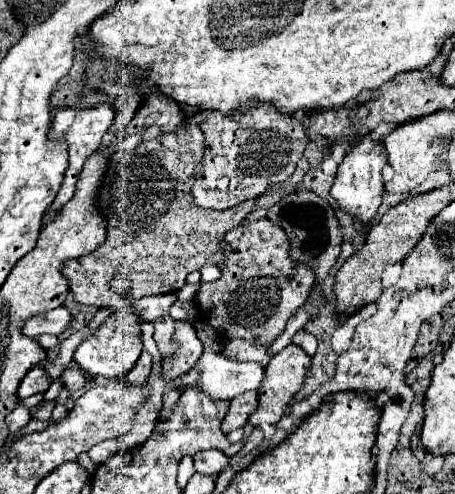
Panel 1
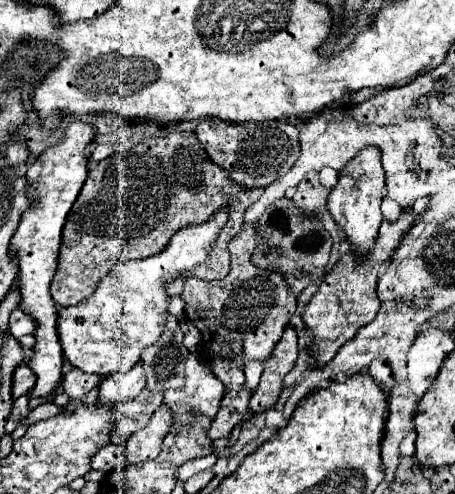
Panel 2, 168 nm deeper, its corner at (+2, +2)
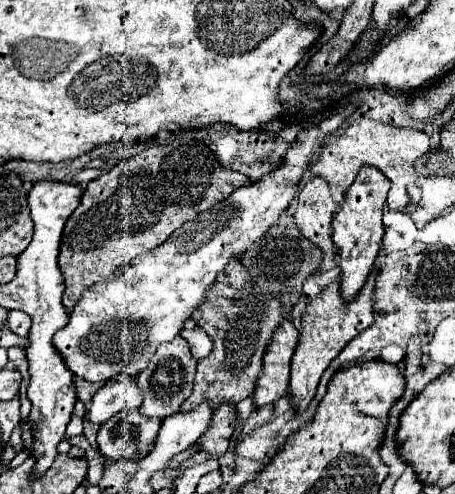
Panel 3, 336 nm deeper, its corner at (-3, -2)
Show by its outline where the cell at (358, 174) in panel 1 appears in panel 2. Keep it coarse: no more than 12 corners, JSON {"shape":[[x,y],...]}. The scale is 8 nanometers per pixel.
{"shape":[[376,146],[340,172],[328,208],[352,250],[382,224],[384,168]]}

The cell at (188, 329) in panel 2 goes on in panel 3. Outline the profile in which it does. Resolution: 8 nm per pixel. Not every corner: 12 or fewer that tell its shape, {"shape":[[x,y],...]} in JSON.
{"shape":[[197,326],[183,330],[195,360],[209,356],[213,340]]}

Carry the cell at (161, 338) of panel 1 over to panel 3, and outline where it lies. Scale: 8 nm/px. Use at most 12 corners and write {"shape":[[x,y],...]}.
{"shape":[[181,336],[135,378],[139,412],[177,412],[193,390],[197,360]]}

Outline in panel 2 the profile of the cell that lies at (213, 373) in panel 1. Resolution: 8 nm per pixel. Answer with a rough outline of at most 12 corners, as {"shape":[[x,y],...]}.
{"shape":[[194,352],[184,388],[164,392],[174,422],[214,418],[226,384]]}

